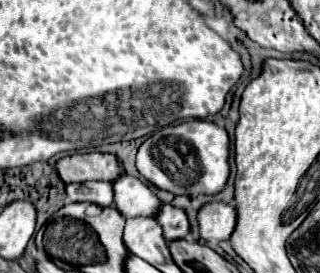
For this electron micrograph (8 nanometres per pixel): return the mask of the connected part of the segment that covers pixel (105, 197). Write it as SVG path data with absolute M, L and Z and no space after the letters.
M81 182L81 184L65 184L67 202L91 202L99 206L111 204L111 184L109 182Z

